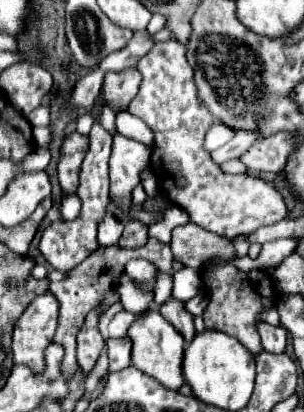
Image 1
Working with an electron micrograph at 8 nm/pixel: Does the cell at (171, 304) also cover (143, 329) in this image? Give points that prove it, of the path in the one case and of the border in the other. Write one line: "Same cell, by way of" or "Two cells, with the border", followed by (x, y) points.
Two cells, with the border (158, 309), (159, 313), (181, 333), (186, 344)

